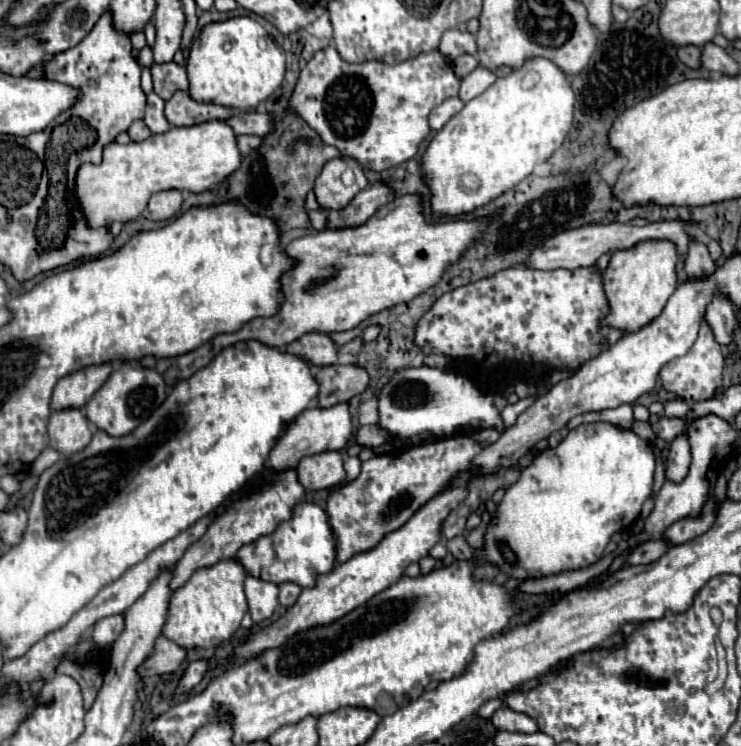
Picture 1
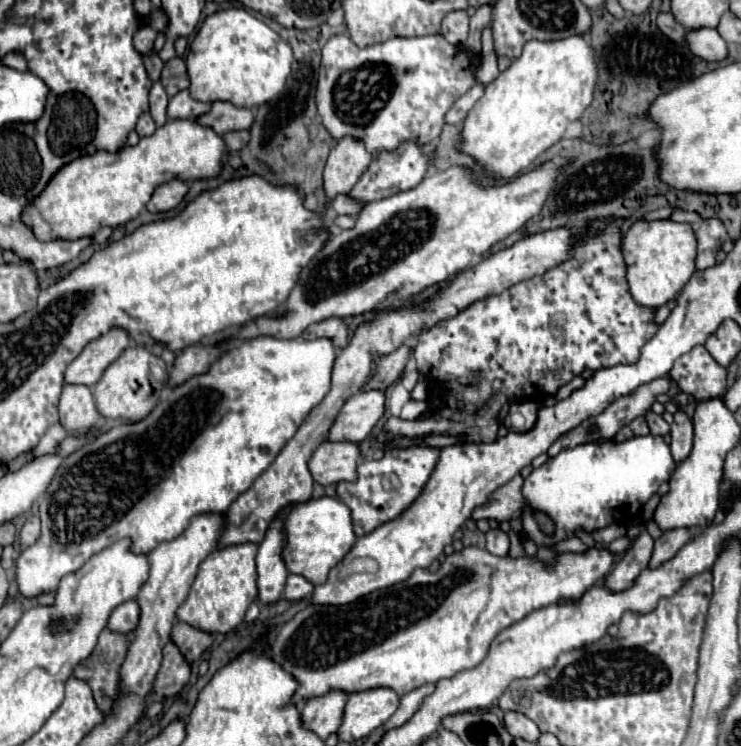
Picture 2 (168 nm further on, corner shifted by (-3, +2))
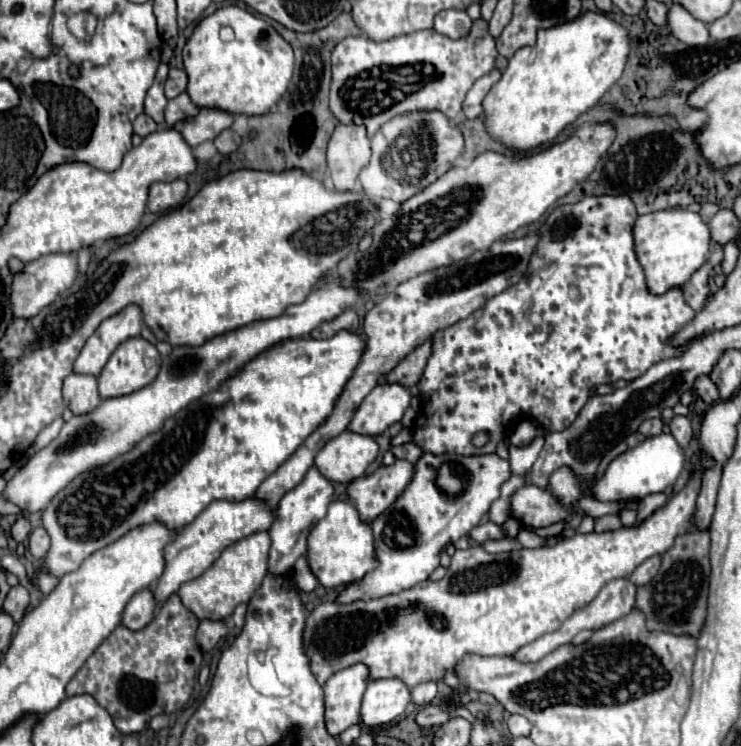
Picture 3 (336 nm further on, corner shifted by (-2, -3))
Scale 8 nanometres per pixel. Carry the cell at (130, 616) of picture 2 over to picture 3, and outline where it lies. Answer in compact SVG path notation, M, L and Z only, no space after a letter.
M142 590L126 604L122 614L122 626L128 630L140 630L144 628L156 614L156 600L152 590Z

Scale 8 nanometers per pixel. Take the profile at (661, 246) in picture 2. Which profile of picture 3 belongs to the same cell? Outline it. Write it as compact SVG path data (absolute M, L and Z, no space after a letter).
M666 208L636 218L634 250L640 266L644 268L648 292L662 296L664 292L680 288L684 282L688 282L690 276L706 262L710 252L710 232L700 214L684 208Z

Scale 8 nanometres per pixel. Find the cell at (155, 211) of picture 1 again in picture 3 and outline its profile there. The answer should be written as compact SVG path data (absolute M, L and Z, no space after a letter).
M172 180L172 182L154 182L150 186L148 210L150 212L164 212L176 208L186 196L186 182Z

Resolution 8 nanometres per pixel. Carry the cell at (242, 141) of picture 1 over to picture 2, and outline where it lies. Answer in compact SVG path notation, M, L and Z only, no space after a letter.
M231 131L231 133L223 135L223 141L225 141L225 145L227 145L229 151L239 151L241 147L247 145L249 137L251 137L249 131Z

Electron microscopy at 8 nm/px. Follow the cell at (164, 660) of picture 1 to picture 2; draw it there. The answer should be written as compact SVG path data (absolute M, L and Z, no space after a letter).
M177 621L173 625L173 633L171 633L171 639L175 641L175 645L181 649L181 653L189 659L189 661L195 661L201 657L201 653L211 647L213 643L213 633L207 633L207 631L201 631L197 627L191 627L187 623L181 623Z

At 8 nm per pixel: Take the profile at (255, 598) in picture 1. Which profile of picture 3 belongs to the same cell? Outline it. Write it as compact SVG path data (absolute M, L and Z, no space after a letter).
M312 466L306 474L306 478L288 494L284 494L284 498L278 504L276 510L276 518L272 522L272 528L268 528L270 534L270 556L268 556L268 574L272 576L284 576L288 570L292 570L294 562L306 552L306 538L310 534L310 528L326 516L326 508L328 502L334 494L332 482L326 480L324 476L320 476L320 472Z

